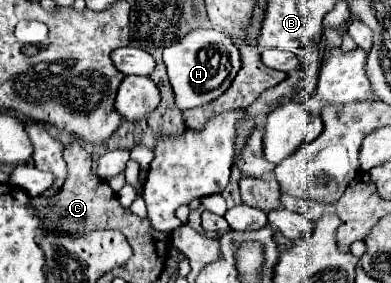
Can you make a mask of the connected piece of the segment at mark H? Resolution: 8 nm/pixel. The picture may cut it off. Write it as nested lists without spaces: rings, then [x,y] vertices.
[[[192,29],[178,43],[164,49],[164,63],[180,109],[200,107],[220,97],[232,85],[242,67],[240,51],[230,35],[216,29]]]

